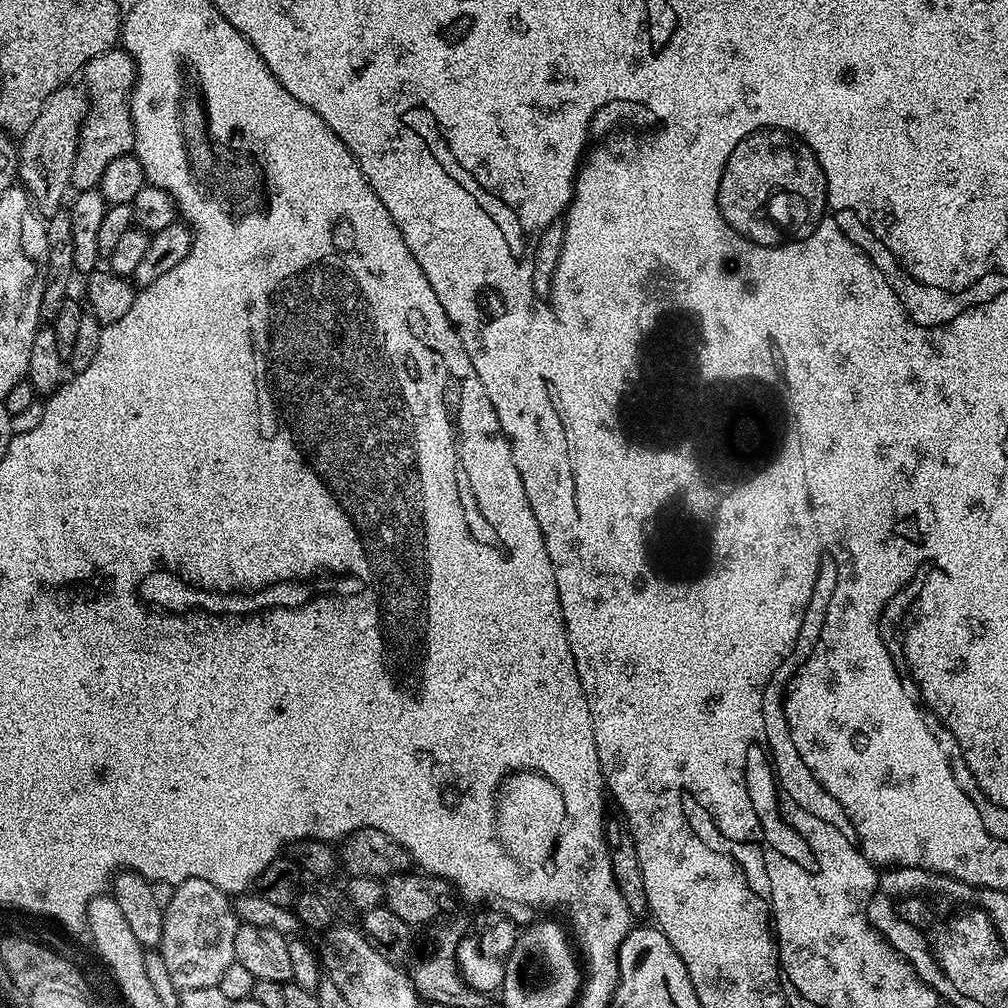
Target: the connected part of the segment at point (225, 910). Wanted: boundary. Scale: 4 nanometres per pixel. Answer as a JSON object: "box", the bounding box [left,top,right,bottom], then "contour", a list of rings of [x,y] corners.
{"box":[162,880,238,990],"contour":[[[187,880],[175,885],[174,892],[180,896],[188,896],[188,900],[167,901],[164,913],[164,943],[162,951],[164,961],[170,970],[170,978],[174,986],[181,990],[217,987],[231,964],[236,963],[234,954],[234,934],[238,927],[238,917],[229,893],[205,880]]]}

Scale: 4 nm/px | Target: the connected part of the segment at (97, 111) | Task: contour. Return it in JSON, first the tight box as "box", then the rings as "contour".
{"box":[71,47,136,192],"contour":[[[114,47],[106,54],[98,54],[98,58],[90,58],[83,66],[83,76],[90,107],[80,128],[80,145],[74,158],[71,187],[76,192],[97,187],[102,174],[106,174],[106,166],[136,147],[132,111],[128,105],[132,86],[136,83],[136,63],[132,57],[123,47]]]}

